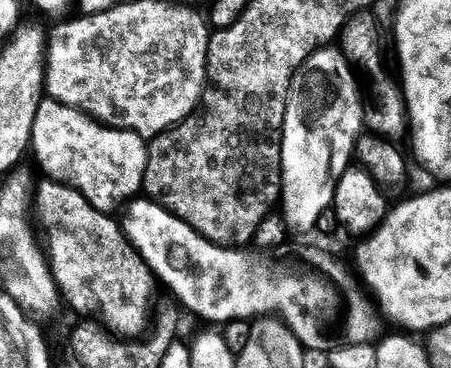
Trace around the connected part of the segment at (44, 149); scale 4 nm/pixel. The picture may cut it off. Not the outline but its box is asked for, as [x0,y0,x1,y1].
[31,100,145,215]

